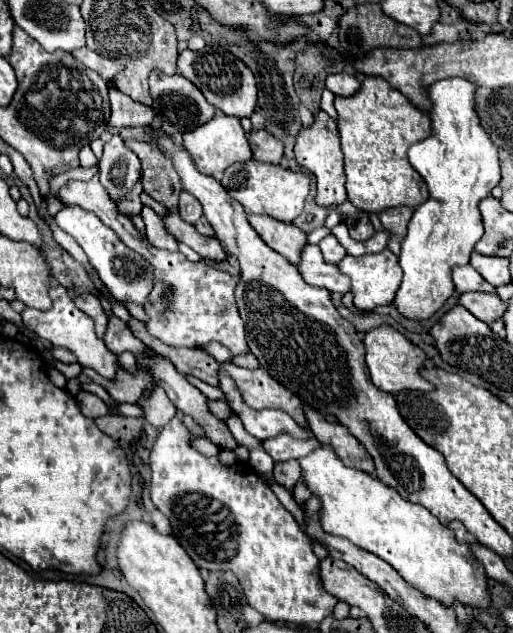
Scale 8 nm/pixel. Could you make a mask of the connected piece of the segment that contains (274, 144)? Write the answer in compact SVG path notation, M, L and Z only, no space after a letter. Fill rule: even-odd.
M252 130L248 136L250 148L252 148L252 158L260 160L260 162L270 162L270 164L278 164L282 160L282 152L284 146L280 144L280 140L276 140L270 132L266 130Z

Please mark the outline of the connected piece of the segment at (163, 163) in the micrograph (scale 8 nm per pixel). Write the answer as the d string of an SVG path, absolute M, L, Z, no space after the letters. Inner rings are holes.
M126 140L126 144L142 162L140 182L144 186L144 192L166 208L176 208L182 184L180 176L172 166L172 160L164 152L160 152L152 142Z

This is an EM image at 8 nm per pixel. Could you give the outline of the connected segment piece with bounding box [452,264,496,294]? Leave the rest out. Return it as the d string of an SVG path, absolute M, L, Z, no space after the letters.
M470 264L466 266L456 266L452 270L452 278L456 284L456 292L468 292L468 290L478 290L478 292L490 292L494 294L496 288L492 284L488 284Z

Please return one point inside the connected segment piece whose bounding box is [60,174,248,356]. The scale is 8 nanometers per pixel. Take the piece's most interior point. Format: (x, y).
(191, 303)

